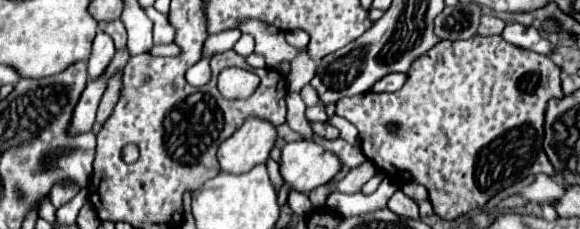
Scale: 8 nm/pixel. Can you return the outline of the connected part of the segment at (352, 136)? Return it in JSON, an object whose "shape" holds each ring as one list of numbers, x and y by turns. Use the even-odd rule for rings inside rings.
{"shape":[[333,116,331,120,327,120,329,124,335,124,340,132,340,137,353,145,359,144,358,130,355,126,351,126,351,122,339,118,339,116]]}

